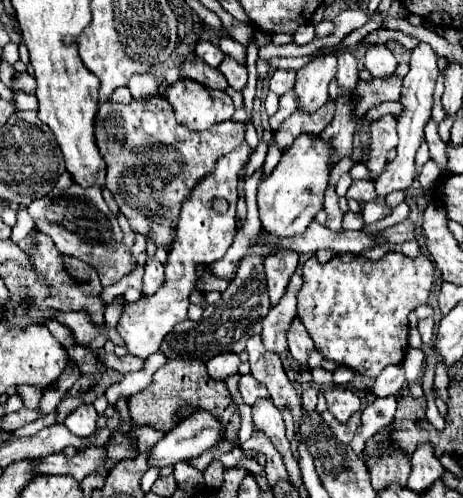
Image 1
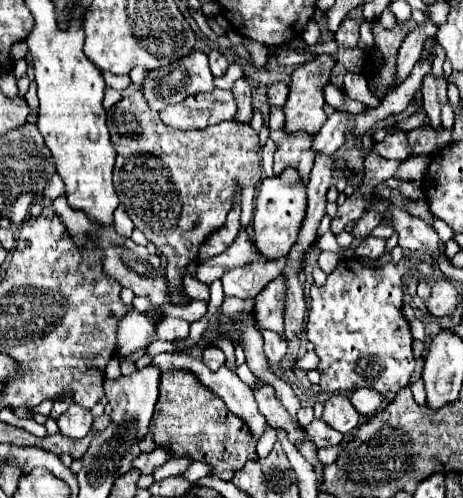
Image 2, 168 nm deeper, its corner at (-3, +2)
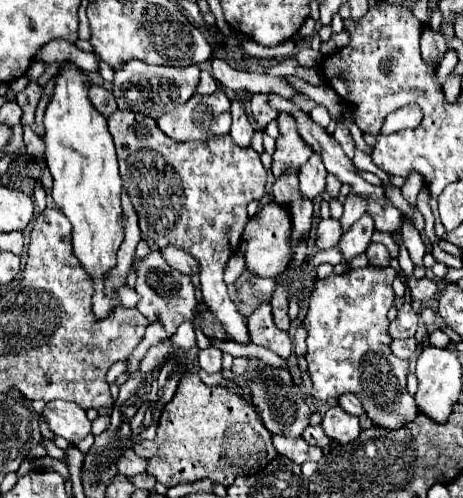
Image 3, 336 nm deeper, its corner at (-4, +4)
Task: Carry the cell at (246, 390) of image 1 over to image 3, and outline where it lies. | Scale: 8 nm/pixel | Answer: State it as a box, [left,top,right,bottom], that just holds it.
[274,438,322,464]

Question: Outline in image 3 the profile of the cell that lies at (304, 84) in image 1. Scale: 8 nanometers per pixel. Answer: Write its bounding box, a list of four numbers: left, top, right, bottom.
[271,114,312,178]

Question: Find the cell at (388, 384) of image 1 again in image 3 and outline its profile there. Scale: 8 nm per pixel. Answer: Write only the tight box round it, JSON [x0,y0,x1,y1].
[338,394,364,416]

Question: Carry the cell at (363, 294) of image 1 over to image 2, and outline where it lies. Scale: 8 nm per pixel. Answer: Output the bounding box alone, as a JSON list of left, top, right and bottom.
[305,256,433,400]

